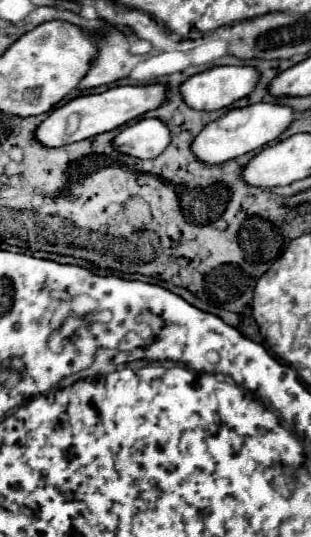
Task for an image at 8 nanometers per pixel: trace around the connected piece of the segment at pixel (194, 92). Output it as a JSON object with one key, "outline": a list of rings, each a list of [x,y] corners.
{"outline":[[[217,66],[183,82],[181,94],[185,102],[195,110],[219,110],[249,96],[255,90],[259,78],[261,78],[261,72],[253,66]]]}

